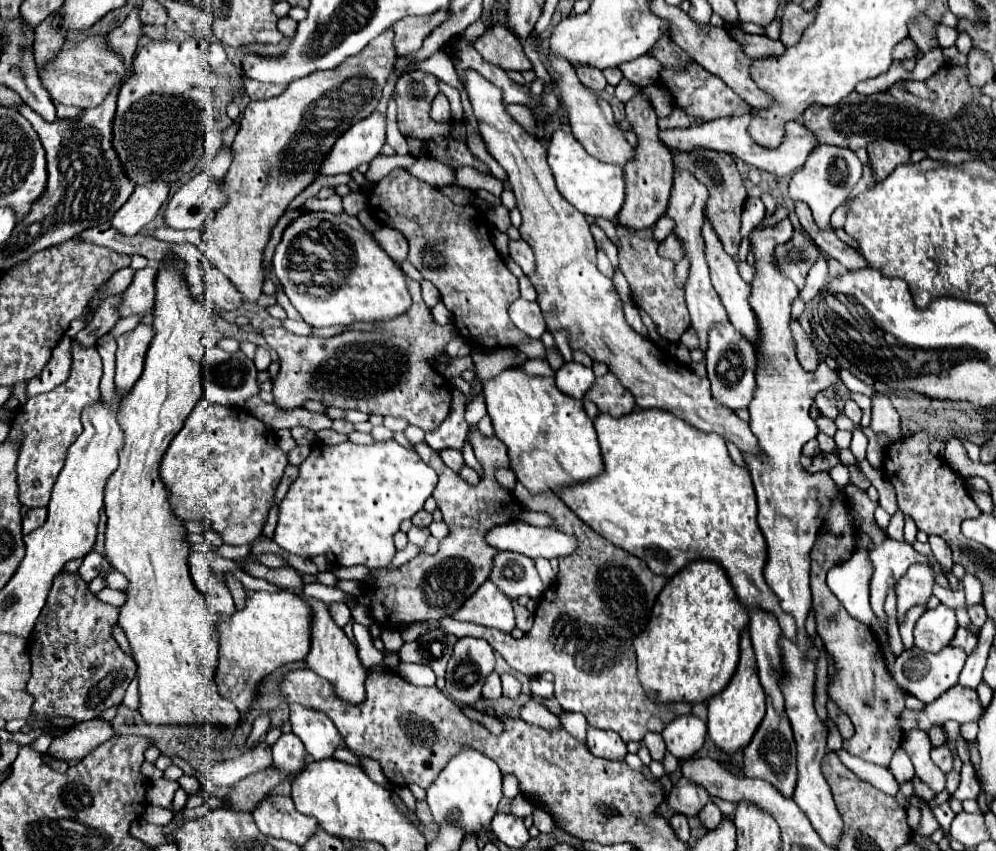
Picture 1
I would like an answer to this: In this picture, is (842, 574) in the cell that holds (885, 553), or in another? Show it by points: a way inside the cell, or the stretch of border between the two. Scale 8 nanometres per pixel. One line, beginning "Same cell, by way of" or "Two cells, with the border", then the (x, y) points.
Two cells, with the border (868, 548), (866, 558), (869, 558), (871, 566), (869, 583), (870, 604), (873, 611), (878, 615), (880, 622), (882, 622), (882, 626), (886, 627)

